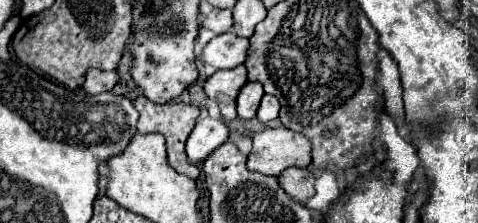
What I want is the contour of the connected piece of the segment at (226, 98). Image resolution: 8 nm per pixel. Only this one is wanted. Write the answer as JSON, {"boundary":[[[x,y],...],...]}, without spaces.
{"boundary":[[[240,64],[232,70],[218,70],[206,80],[204,90],[218,104],[218,108],[226,120],[234,120],[238,116],[236,114],[236,96],[246,82],[248,82],[248,78],[246,78],[244,64]]]}

